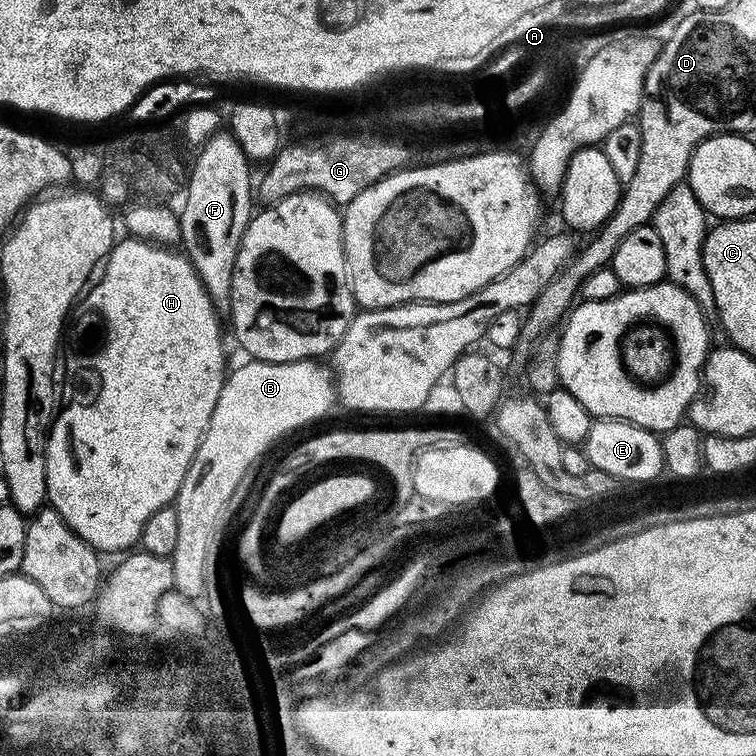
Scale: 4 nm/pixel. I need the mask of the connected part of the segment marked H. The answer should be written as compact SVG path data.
M124 238L124 241L113 243L112 251L108 253L103 263L108 268L108 276L104 276L104 284L96 288L96 304L104 308L104 316L108 316L108 348L103 348L100 356L86 358L76 363L76 442L64 446L64 450L46 450L52 455L52 484L48 488L48 498L74 498L74 500L56 500L50 505L97 553L120 552L131 549L142 534L142 526L154 510L169 507L175 501L178 490L182 486L180 468L188 468L208 429L210 418L214 414L214 406L218 402L218 394L224 385L226 367L224 368L224 336L220 333L221 317L216 307L210 302L198 274L188 257L168 246L149 244L147 240Z

